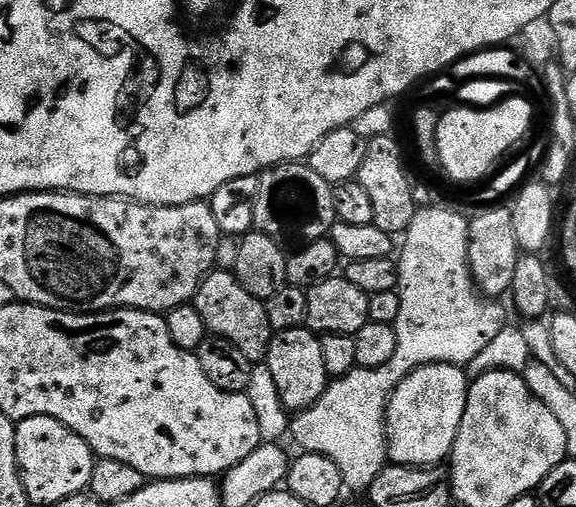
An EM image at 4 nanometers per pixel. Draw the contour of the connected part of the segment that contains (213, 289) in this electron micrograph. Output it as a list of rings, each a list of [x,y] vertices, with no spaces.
[[[235,272],[209,273],[196,293],[194,304],[198,315],[202,315],[211,336],[221,337],[234,343],[234,347],[238,347],[238,351],[242,351],[242,355],[246,355],[246,359],[254,363],[263,362],[267,358],[274,331],[266,315],[266,304],[254,295],[250,295],[250,291],[246,291],[246,287],[238,283]]]

